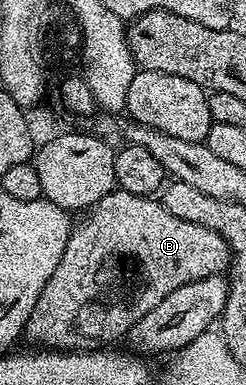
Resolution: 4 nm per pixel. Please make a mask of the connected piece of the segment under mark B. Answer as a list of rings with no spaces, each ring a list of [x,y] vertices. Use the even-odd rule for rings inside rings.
[[[115,190],[104,198],[100,198],[100,202],[89,209],[85,216],[86,221],[79,228],[77,225],[71,231],[68,246],[64,246],[64,258],[60,258],[55,272],[52,273],[52,278],[48,278],[44,290],[40,290],[40,298],[36,298],[36,306],[26,323],[25,339],[30,339],[34,343],[31,345],[37,346],[39,349],[59,352],[93,352],[105,349],[107,346],[113,345],[110,344],[113,340],[118,340],[121,336],[123,339],[129,333],[130,328],[136,326],[136,322],[140,322],[140,318],[144,318],[144,314],[148,314],[148,310],[152,310],[159,302],[164,302],[164,298],[168,298],[168,294],[172,294],[172,290],[180,290],[180,286],[184,286],[188,282],[196,282],[200,278],[223,275],[230,267],[230,247],[228,242],[224,242],[224,238],[220,238],[220,234],[216,234],[216,230],[208,230],[208,226],[200,226],[196,222],[184,222],[184,218],[176,218],[176,214],[168,214],[166,207],[157,199]]]

